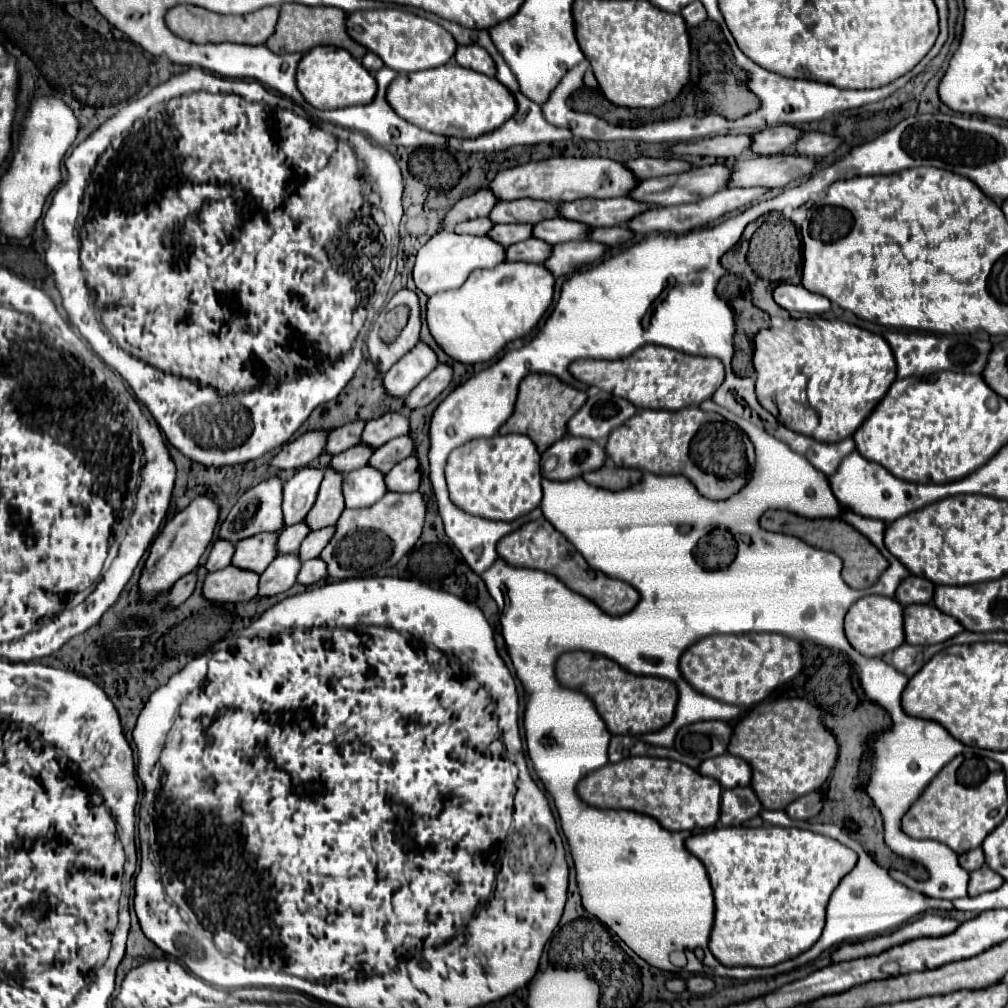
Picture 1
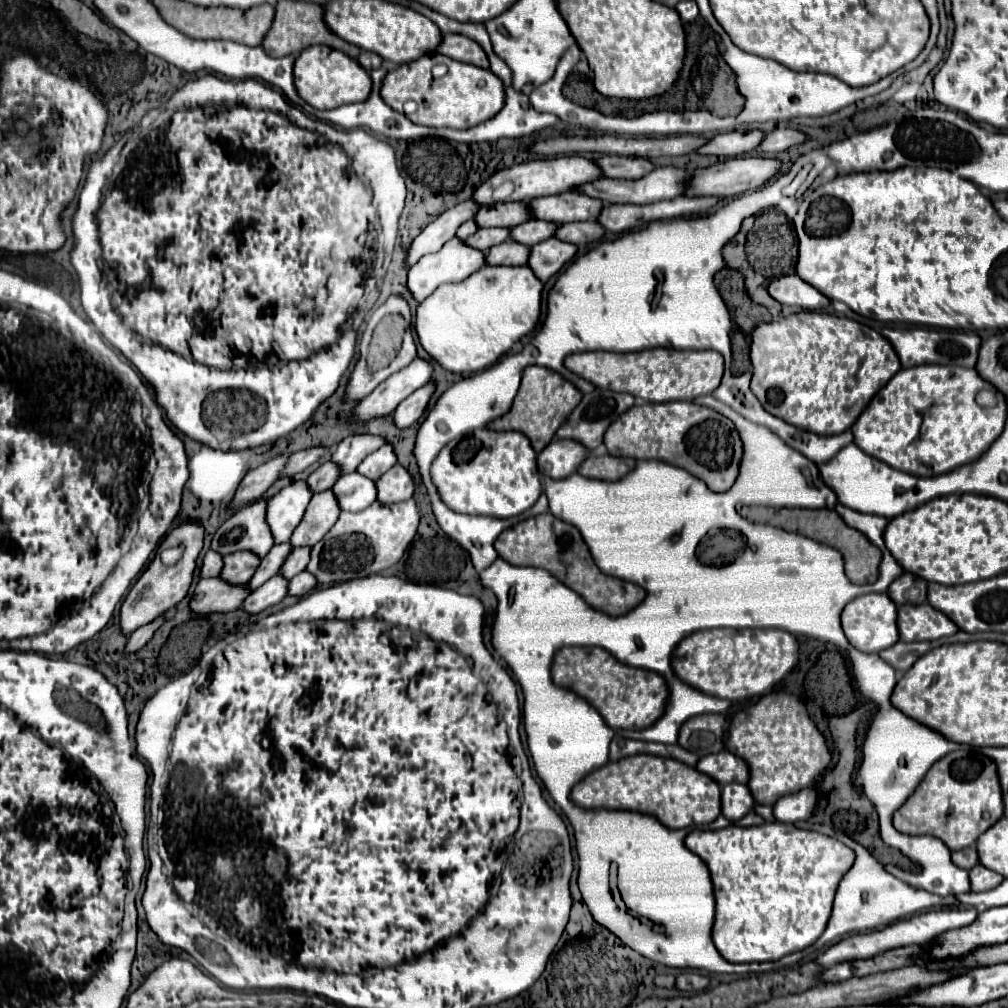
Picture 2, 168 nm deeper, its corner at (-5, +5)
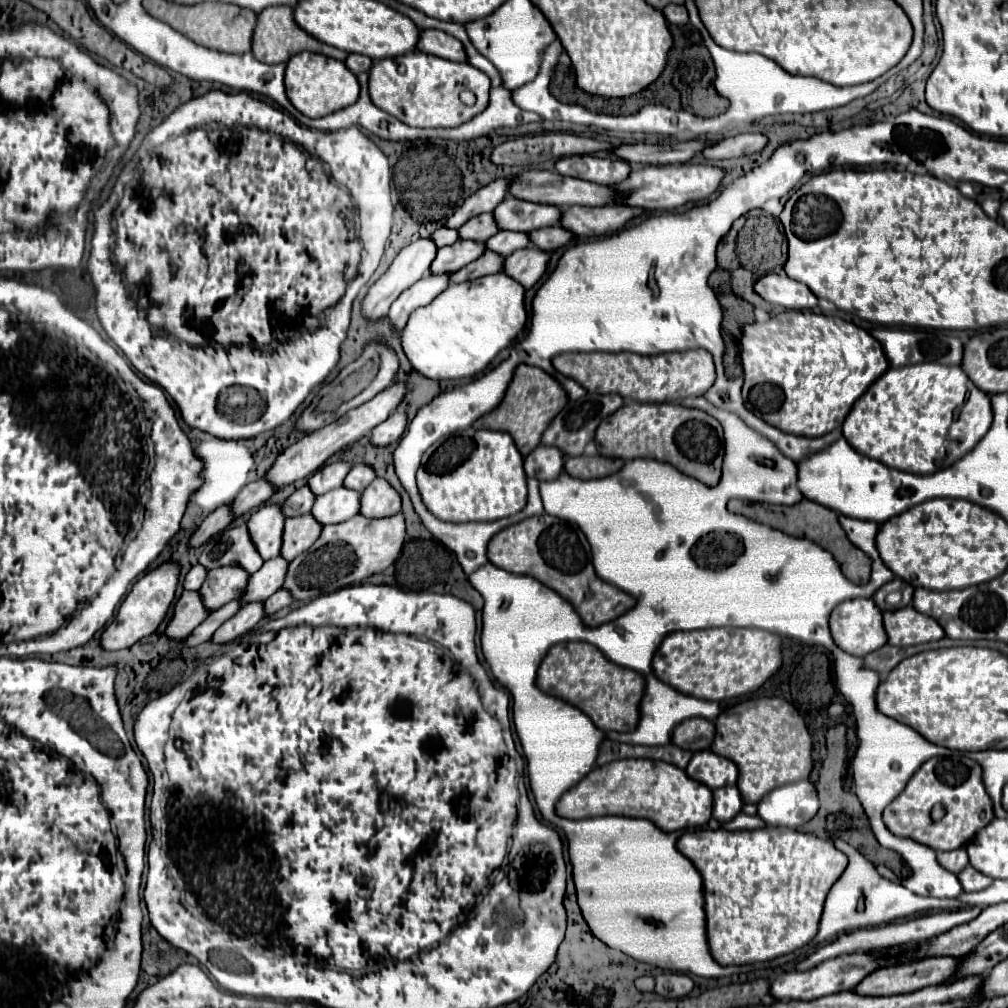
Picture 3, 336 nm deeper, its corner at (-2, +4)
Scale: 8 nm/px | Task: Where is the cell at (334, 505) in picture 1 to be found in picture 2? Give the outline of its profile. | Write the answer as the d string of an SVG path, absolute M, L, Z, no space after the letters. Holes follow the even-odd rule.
M331 488L317 492L311 498L301 524L295 528L295 532L291 536L291 544L295 548L317 544L337 522L339 514L341 514L341 508L339 508L339 502L337 502L335 494L331 492Z

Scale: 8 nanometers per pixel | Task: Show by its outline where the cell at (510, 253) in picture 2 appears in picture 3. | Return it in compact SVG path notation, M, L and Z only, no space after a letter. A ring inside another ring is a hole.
M486 251L482 257L478 257L474 263L468 263L466 267L462 267L462 271L456 271L450 275L450 283L464 283L470 279L478 279L482 275L492 275L502 271L502 261L504 257Z

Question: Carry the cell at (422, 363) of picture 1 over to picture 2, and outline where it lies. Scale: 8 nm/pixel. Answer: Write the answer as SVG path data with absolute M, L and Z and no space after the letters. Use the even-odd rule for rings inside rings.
M417 356L409 366L401 368L397 374L391 374L367 398L363 398L355 406L355 418L365 422L377 416L389 416L399 406L401 400L405 400L411 392L427 384L431 376L433 376L431 362Z

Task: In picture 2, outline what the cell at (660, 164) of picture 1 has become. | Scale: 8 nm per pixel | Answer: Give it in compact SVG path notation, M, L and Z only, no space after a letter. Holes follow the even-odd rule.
M601 156L597 164L601 166L607 178L627 178L627 180L641 178L655 168L651 160L631 158L631 156Z

